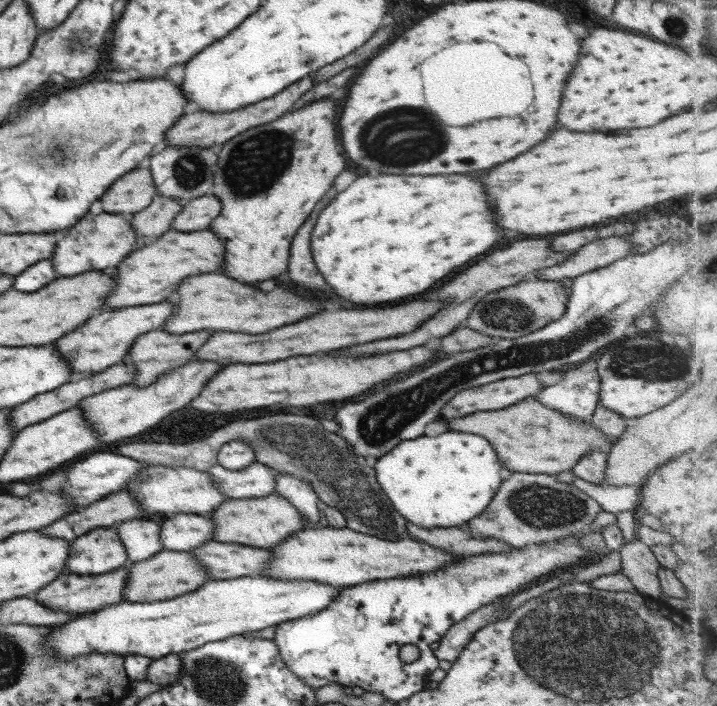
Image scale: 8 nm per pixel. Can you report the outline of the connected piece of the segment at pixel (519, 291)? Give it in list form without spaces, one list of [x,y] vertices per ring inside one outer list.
[[[529,278],[482,297],[466,319],[466,326],[479,334],[494,339],[513,339],[537,332],[552,321],[558,320],[564,311],[570,294],[560,286],[560,281]]]

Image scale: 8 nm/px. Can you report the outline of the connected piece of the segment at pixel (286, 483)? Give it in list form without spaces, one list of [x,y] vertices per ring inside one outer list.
[[[278,472],[274,493],[282,498],[288,498],[288,502],[300,512],[308,527],[319,526],[318,495],[313,494],[310,483],[294,475]]]

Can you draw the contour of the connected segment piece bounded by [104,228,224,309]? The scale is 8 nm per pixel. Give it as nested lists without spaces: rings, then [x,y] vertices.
[[[167,230],[155,240],[147,241],[132,253],[128,258],[112,270],[112,280],[116,282],[116,290],[108,292],[104,300],[104,308],[128,308],[128,306],[142,306],[156,304],[173,296],[174,289],[180,285],[184,278],[200,272],[214,272],[220,268],[224,256],[224,242],[212,230],[198,230],[194,232],[178,232]]]

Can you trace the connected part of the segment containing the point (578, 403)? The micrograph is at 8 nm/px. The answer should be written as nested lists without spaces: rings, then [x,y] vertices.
[[[575,368],[565,372],[564,378],[558,383],[544,387],[538,394],[538,402],[548,406],[550,410],[562,412],[578,418],[580,422],[591,422],[593,414],[600,402],[600,376],[595,370],[582,370]]]

